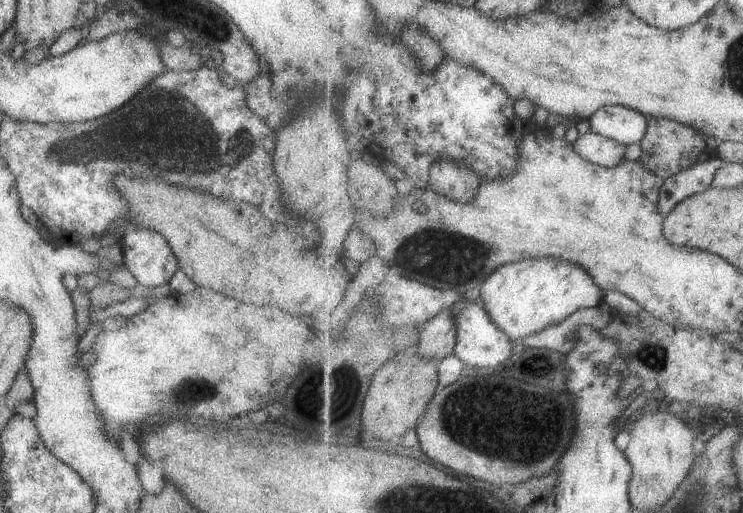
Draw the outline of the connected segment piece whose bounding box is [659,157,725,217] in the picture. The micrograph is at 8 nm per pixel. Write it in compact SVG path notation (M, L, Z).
M720 158L696 163L692 167L679 172L677 176L671 176L661 180L659 189L659 212L667 216L680 202L705 192L712 186L717 170L725 163Z

